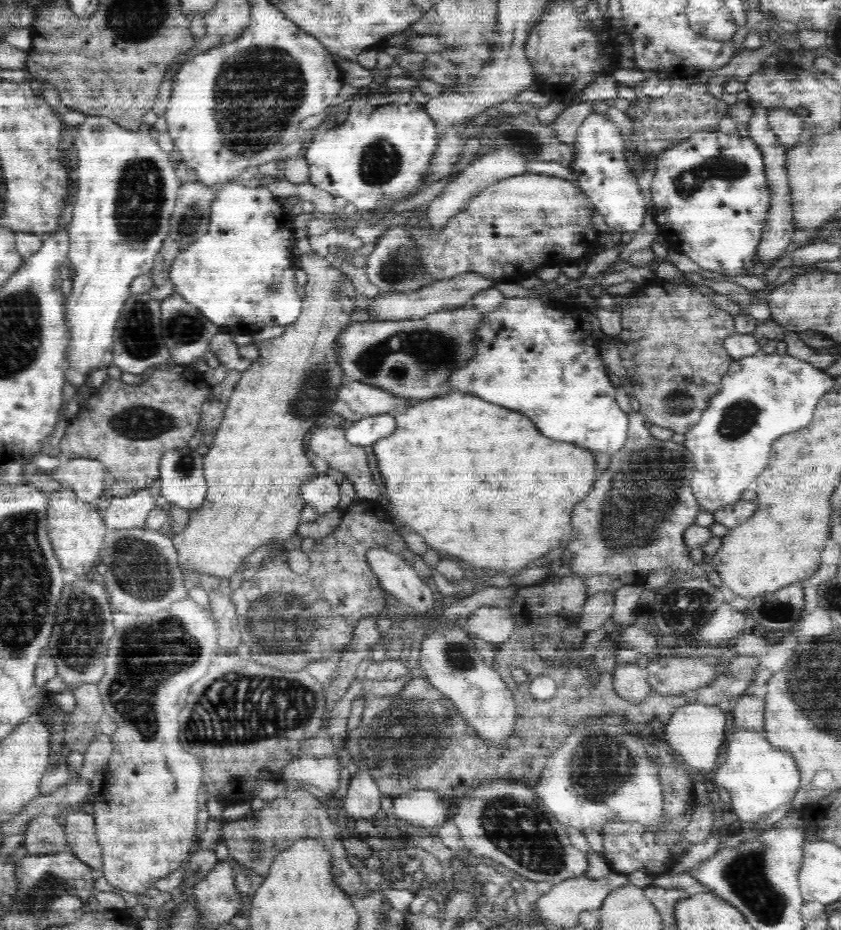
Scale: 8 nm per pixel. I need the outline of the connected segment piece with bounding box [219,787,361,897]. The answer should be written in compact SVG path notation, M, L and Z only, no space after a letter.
M302 787L292 793L287 792L274 800L268 800L268 806L260 808L255 812L248 813L240 820L224 821L222 825L222 833L219 838L224 840L228 849L228 857L235 861L235 866L239 869L244 869L248 873L257 873L260 877L266 878L274 857L293 845L299 839L321 839L323 846L331 853L332 870L334 870L335 885L343 889L344 894L354 897L359 891L361 879L359 869L353 864L353 861L348 862L346 849L343 845L343 840L338 834L339 826L334 824L326 812L324 799L314 790L308 787Z

